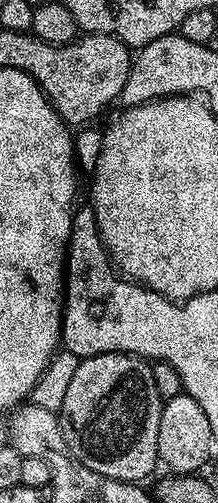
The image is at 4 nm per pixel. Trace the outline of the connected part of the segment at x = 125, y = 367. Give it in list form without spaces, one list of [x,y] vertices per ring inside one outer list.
[[[108,352],[78,359],[75,375],[71,377],[67,394],[63,398],[59,419],[69,453],[83,466],[95,470],[95,474],[116,480],[145,482],[152,474],[153,467],[158,467],[159,414],[163,401],[155,390],[152,369],[150,361],[126,352]]]

